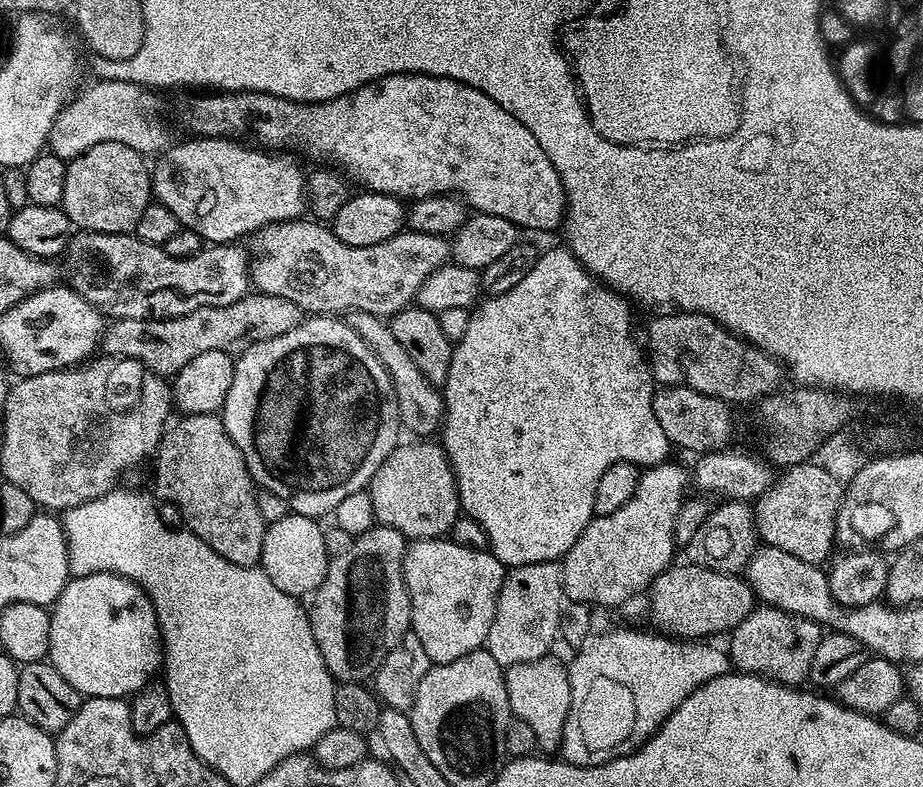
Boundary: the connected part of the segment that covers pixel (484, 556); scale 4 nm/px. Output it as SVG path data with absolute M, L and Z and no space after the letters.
M441 538L438 540L414 540L404 549L404 581L408 587L408 597L412 603L412 627L418 642L422 642L426 654L431 658L433 664L445 664L454 662L454 658L462 658L471 652L481 651L487 645L490 634L490 622L494 622L494 610L498 606L498 594L502 590L502 582L506 575L504 564L498 557L493 556L487 550L470 550L466 546L456 544L451 538Z

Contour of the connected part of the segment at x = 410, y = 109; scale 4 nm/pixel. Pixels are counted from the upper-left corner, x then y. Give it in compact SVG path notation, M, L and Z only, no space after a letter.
M427 71L390 74L321 104L303 104L261 92L196 94L181 106L180 120L196 138L240 138L248 128L253 145L265 150L291 149L301 157L316 160L312 162L335 166L349 181L357 180L361 189L398 196L405 202L455 194L476 212L485 208L536 208L538 138L510 110L502 110L494 98L482 94L475 84L454 81L448 74L428 75Z

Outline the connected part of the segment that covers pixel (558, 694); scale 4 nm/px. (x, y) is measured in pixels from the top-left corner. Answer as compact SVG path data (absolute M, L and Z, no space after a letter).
M549 654L534 662L522 662L504 669L504 681L513 717L528 723L530 730L534 730L536 746L541 753L555 753L564 737L564 727L572 701L568 664L560 661L556 654Z

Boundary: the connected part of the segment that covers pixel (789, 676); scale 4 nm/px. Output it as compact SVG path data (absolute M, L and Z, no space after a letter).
M758 606L730 633L732 641L726 644L730 664L735 671L747 672L750 676L763 676L765 680L774 680L777 684L800 686L808 680L810 662L814 662L814 650L818 650L818 642L822 635L821 625L801 616L790 614L786 610L778 610L771 606Z

